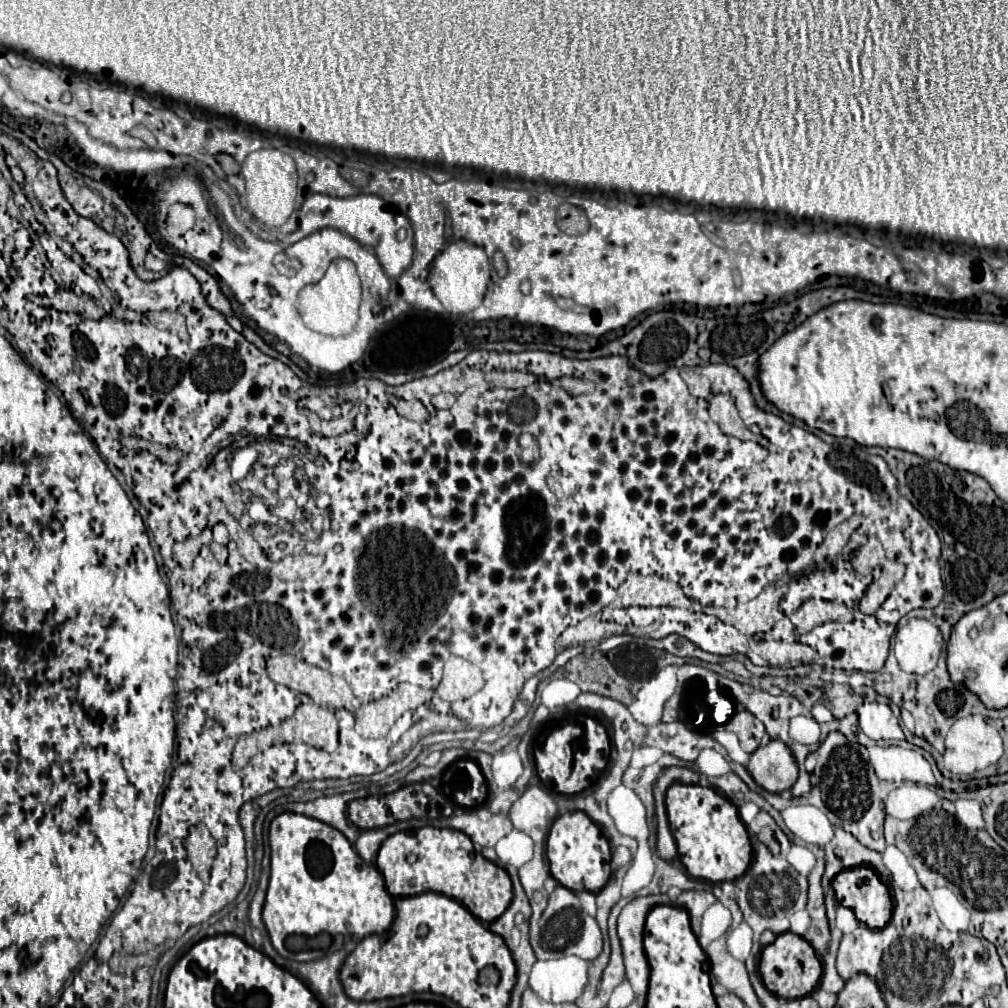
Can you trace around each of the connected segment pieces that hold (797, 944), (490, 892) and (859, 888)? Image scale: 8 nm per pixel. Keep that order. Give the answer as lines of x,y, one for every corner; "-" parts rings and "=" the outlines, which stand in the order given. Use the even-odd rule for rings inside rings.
783,932
777,936
777,940
769,946
763,948
763,954
761,954
761,962
759,962
759,972
761,972
761,978
767,986
769,992
773,992
775,996
781,996
781,998
803,998
807,994
813,992
815,984
819,982
821,978
821,972
823,972
823,966
813,950
813,946
793,934
793,932
=
421,828
415,834
397,832
389,836
377,856
377,868
385,878
387,892
395,898
421,892
441,892
465,904
479,920
493,922
509,906
513,886
509,874
475,852
467,834
451,828
=
873,868
843,870
833,880
833,888
839,904
851,908
859,922
869,928
883,928
889,922
893,910
891,894

